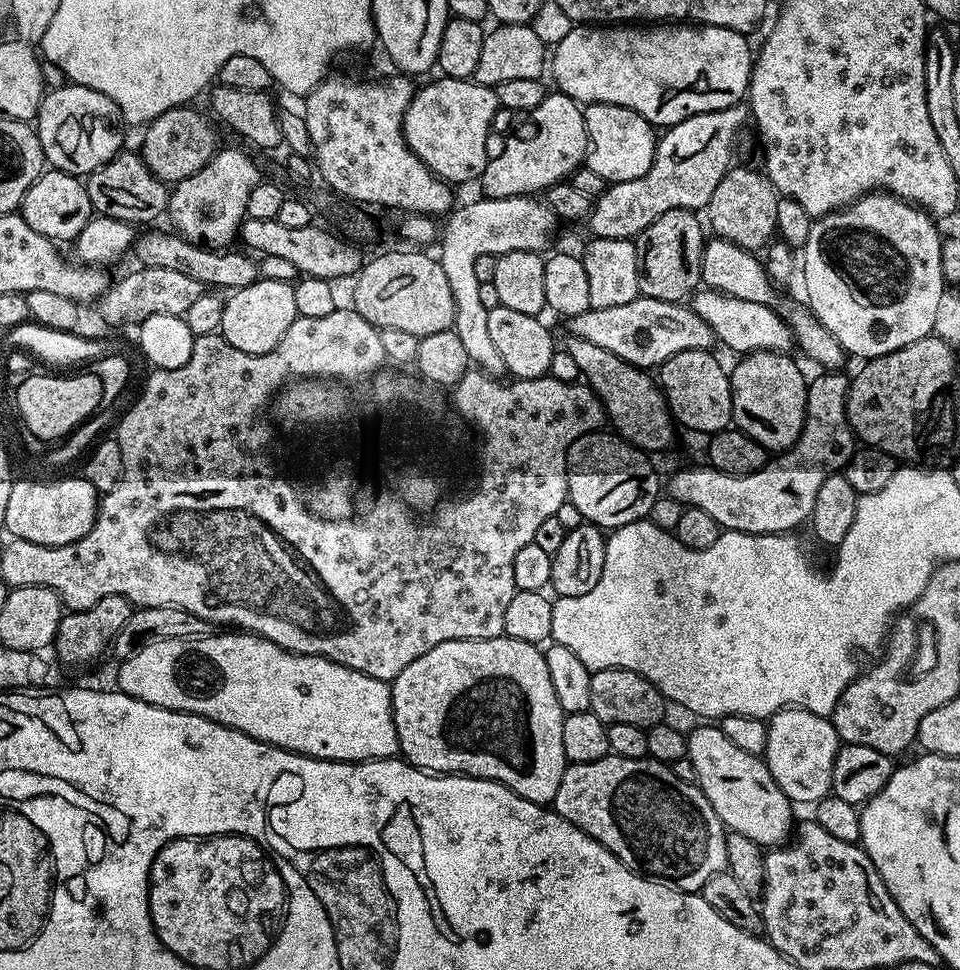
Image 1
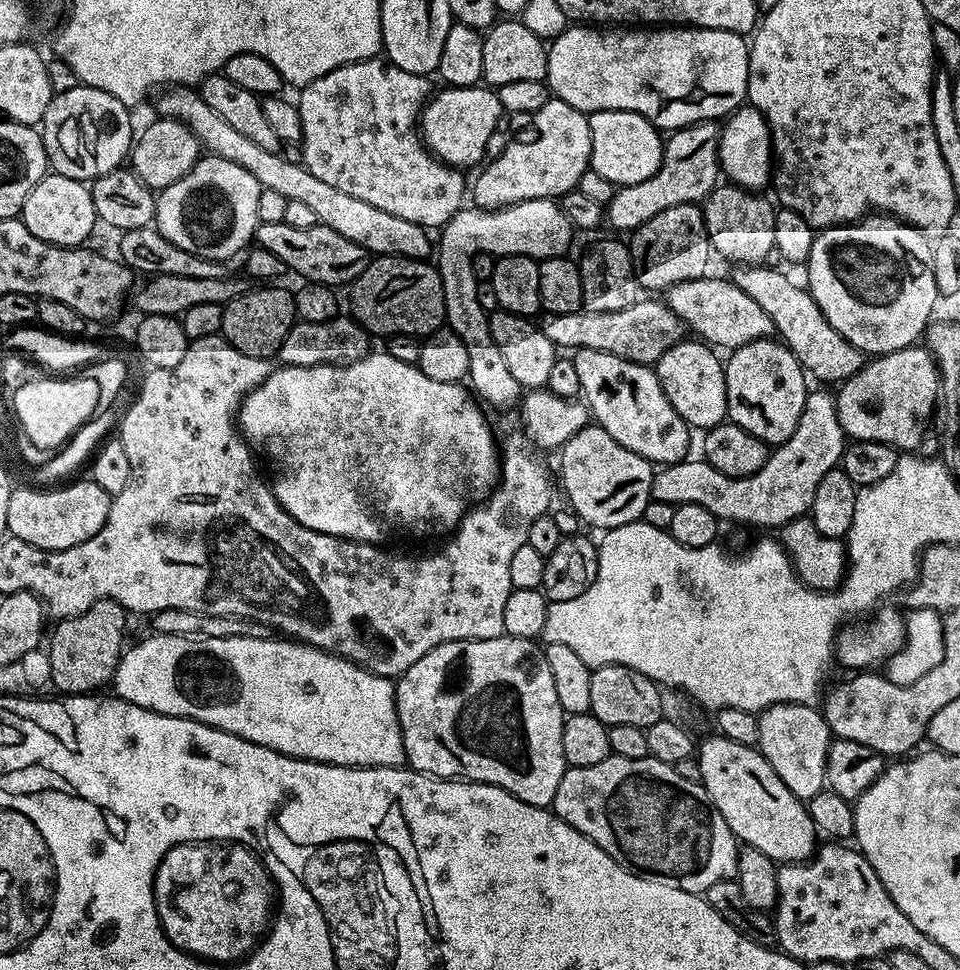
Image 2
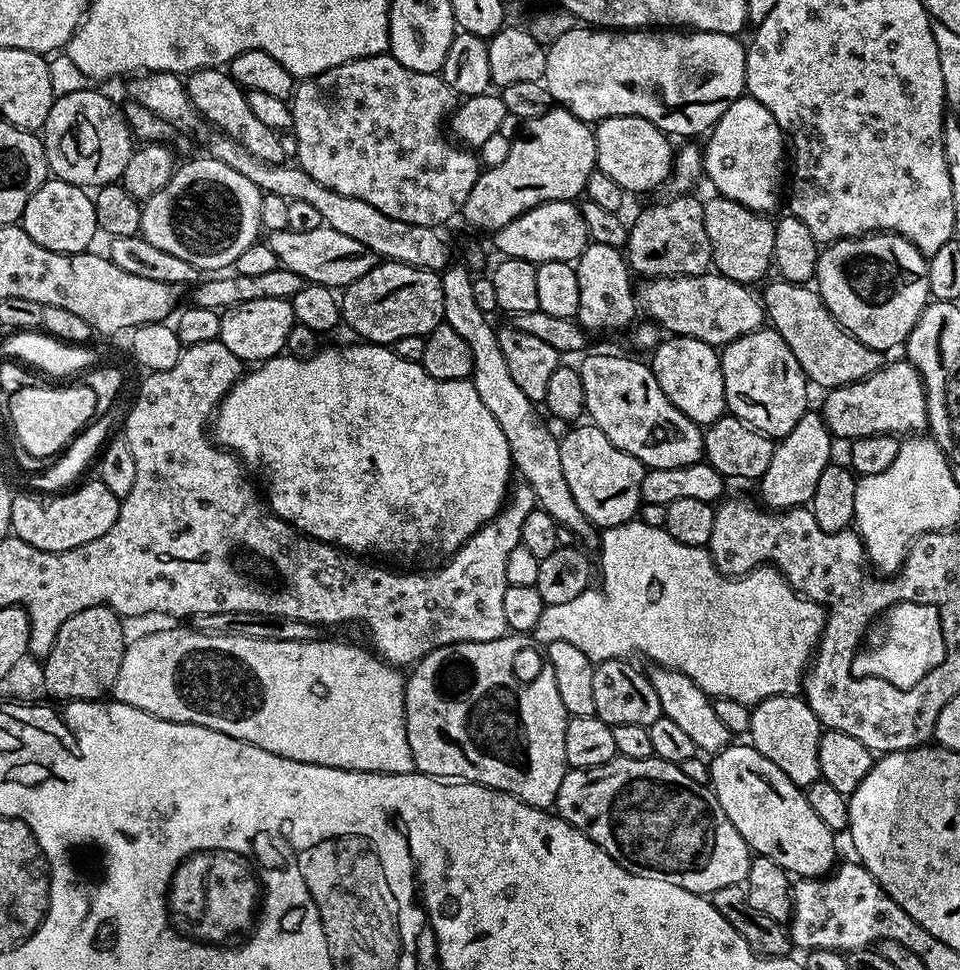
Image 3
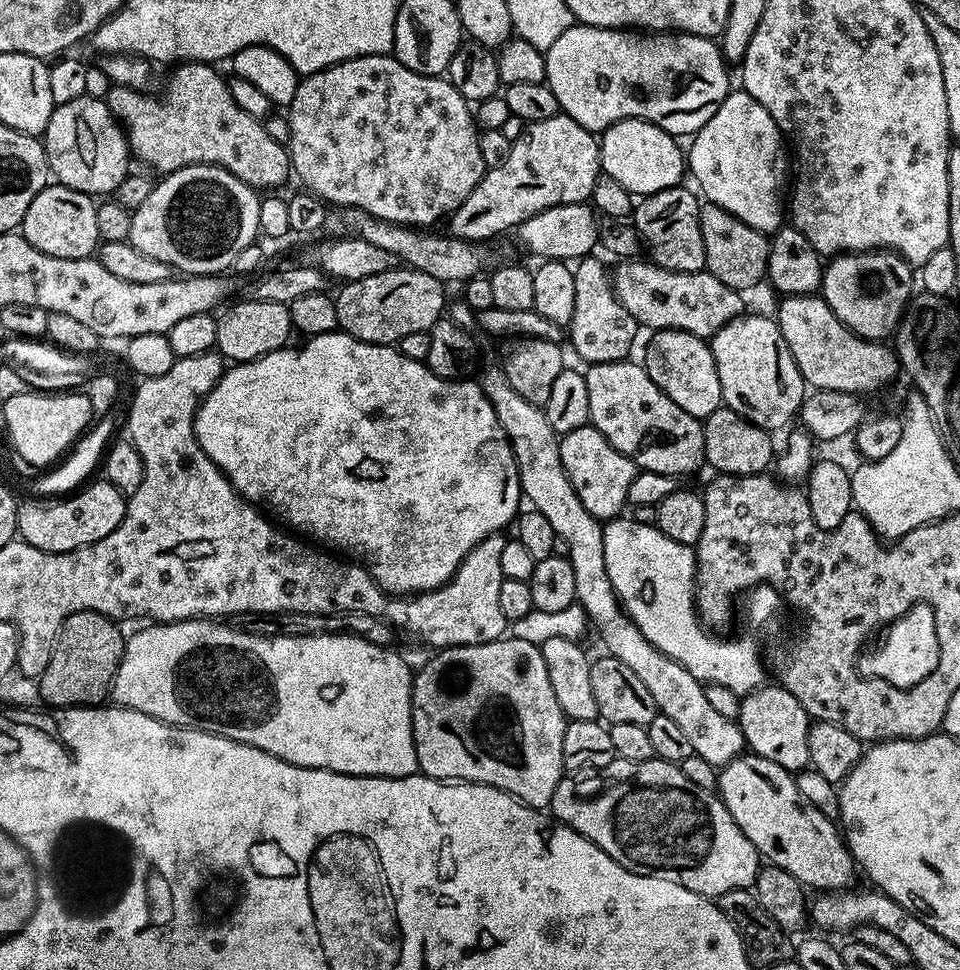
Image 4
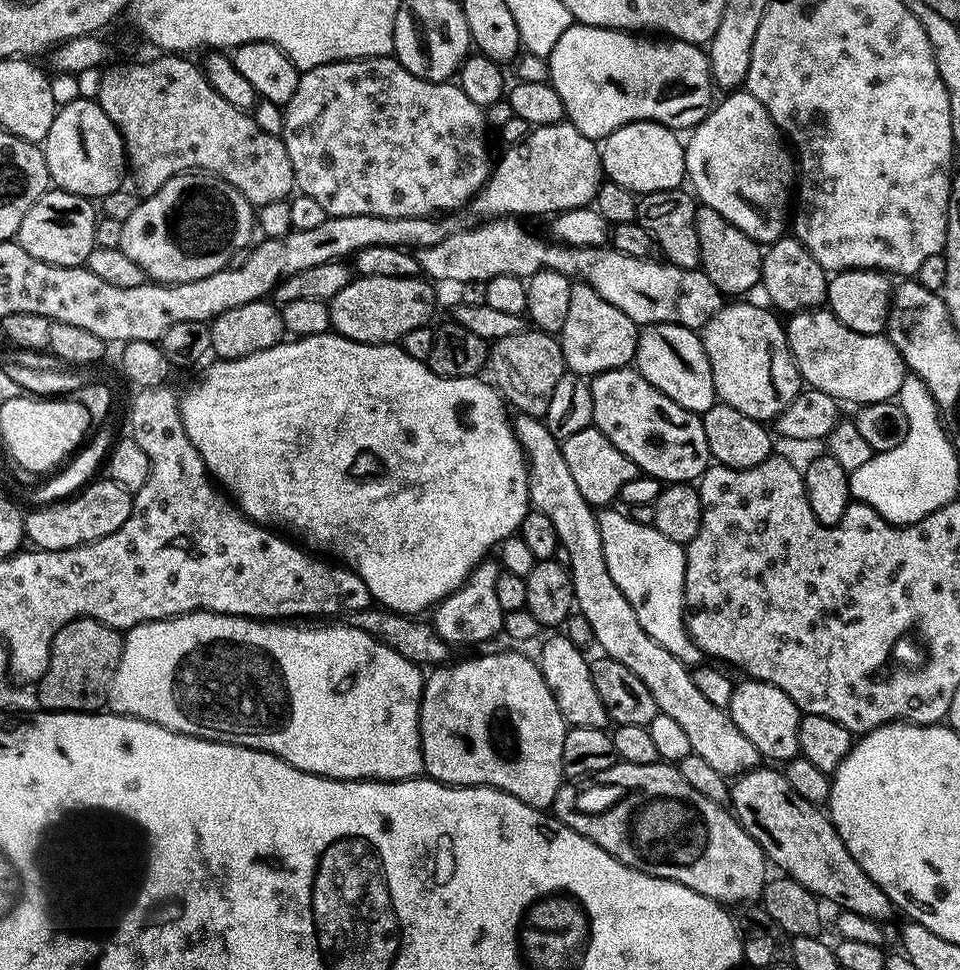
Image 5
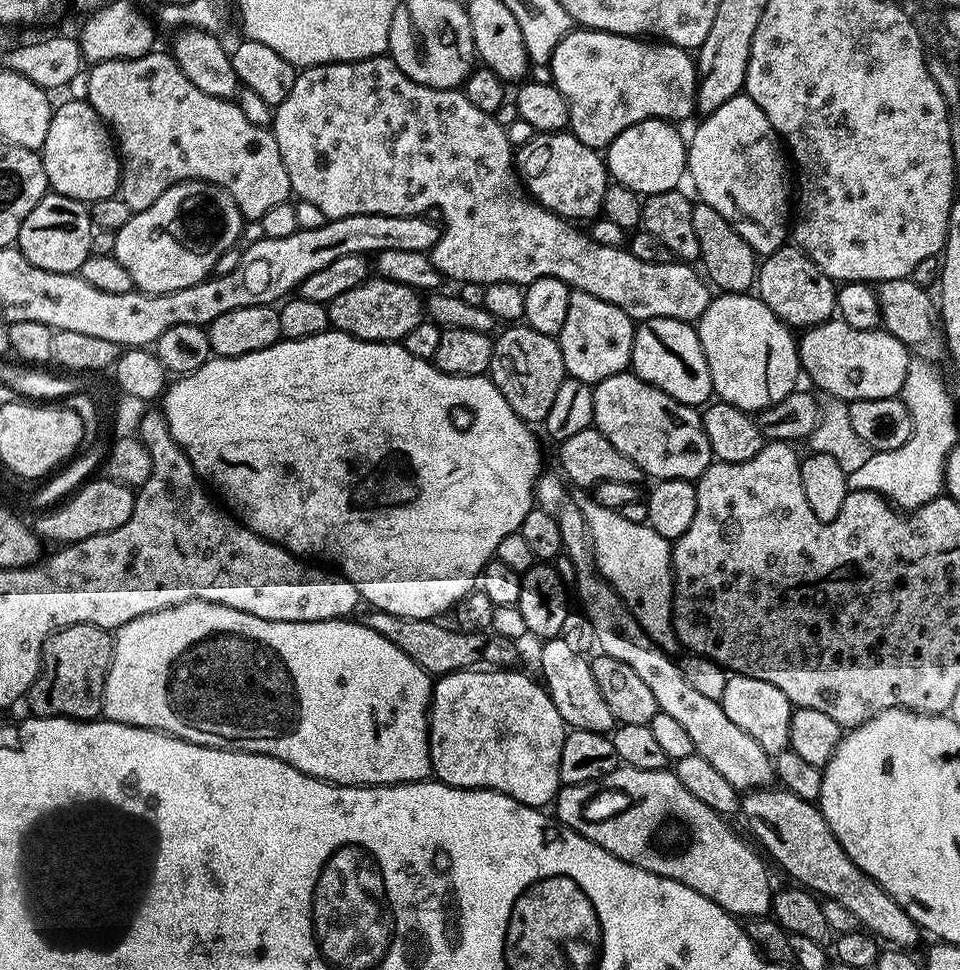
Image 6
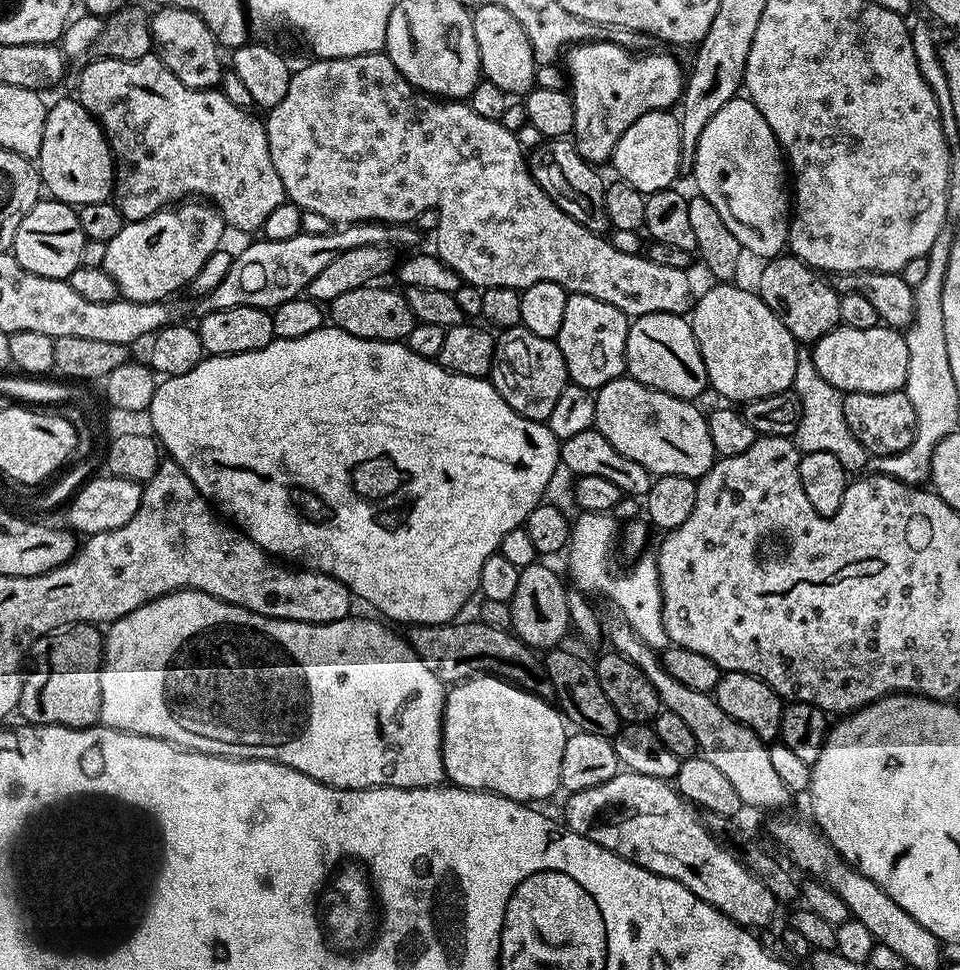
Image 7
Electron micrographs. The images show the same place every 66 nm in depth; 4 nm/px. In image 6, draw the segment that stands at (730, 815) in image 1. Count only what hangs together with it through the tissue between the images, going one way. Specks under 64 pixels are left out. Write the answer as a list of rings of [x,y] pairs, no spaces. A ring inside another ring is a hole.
[[[769,786],[749,791],[743,797],[742,812],[748,815],[748,824],[756,835],[755,843],[769,857],[772,855],[780,863],[781,870],[796,879],[793,881],[797,885],[807,888],[817,897],[846,906],[846,910],[858,918],[860,928],[881,941],[891,942],[897,948],[915,949],[922,937],[920,925],[915,924],[910,914],[906,914],[906,910],[902,910],[902,906],[898,906],[898,902],[894,902],[874,878],[867,876],[850,859],[846,850],[842,850],[838,838],[834,838],[826,818],[813,801],[798,798],[785,788]]]

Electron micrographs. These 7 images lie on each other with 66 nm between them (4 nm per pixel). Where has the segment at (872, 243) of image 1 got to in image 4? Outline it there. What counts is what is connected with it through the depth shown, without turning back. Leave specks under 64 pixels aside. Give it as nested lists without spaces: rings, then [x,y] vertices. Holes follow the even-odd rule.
[[[845,252],[827,261],[822,295],[843,324],[868,340],[883,341],[900,325],[904,310],[914,295],[914,268],[897,252]]]

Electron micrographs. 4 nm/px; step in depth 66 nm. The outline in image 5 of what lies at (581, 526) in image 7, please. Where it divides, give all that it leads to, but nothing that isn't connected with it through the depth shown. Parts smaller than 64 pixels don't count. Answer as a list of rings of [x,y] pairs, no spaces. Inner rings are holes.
[[[612,510],[601,511],[598,519],[606,566],[610,566],[610,578],[614,578],[618,590],[626,594],[626,602],[634,606],[634,614],[638,614],[642,630],[646,630],[646,634],[650,634],[658,646],[670,650],[674,658],[686,665],[699,665],[702,660],[700,647],[692,641],[684,624],[685,545],[670,542],[670,538],[666,538],[666,534],[658,534],[651,523],[639,524],[631,520],[627,511],[608,511]]]

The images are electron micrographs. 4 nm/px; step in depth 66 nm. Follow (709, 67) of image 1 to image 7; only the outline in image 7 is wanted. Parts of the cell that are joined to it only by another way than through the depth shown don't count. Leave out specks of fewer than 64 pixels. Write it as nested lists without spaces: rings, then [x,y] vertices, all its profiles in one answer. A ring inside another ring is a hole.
[[[608,38],[576,42],[567,49],[566,80],[574,102],[572,132],[576,153],[593,166],[611,161],[618,138],[642,114],[663,112],[681,103],[686,72],[680,69],[679,62],[664,52],[648,52],[645,56],[638,53]]]

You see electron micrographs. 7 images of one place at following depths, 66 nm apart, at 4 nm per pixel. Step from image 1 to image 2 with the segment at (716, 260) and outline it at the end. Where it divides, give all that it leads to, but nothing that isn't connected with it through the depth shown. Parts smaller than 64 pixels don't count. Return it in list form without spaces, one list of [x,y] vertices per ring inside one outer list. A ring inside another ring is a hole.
[[[736,266],[731,269],[730,279],[733,284],[743,290],[766,314],[770,314],[770,322],[775,335],[792,351],[794,358],[804,367],[809,377],[817,376],[826,383],[835,385],[850,379],[859,368],[866,363],[865,353],[855,348],[818,310],[818,302],[814,302],[807,287],[795,284],[784,272],[769,266]]]

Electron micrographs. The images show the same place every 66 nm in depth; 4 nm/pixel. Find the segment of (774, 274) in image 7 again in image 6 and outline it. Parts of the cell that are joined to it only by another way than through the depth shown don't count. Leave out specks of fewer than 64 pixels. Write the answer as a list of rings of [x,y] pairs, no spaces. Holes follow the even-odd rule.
[[[785,246],[774,250],[769,256],[763,257],[758,264],[758,295],[766,306],[783,322],[793,330],[807,330],[816,324],[825,324],[833,319],[836,312],[837,285],[822,270],[814,266],[814,262],[800,248]]]

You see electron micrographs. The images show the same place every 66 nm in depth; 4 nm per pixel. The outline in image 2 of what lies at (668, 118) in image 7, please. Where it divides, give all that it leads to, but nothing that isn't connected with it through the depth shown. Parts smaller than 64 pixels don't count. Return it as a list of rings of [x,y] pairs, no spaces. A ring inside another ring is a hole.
[[[602,110],[588,116],[590,122],[590,146],[592,147],[591,171],[602,174],[602,178],[610,178],[617,186],[646,182],[646,178],[654,178],[664,157],[664,140],[661,133],[642,114],[634,114],[626,110]]]

